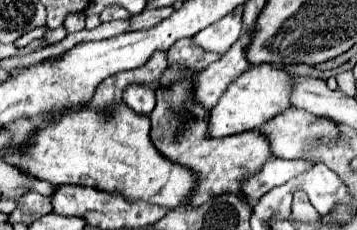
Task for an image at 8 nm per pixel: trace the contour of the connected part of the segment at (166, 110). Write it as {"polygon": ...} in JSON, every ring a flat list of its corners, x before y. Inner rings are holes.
{"polygon":[[187,77,181,83,161,89,157,93,157,105,153,113,149,115,153,127,151,127,151,141,157,147,157,151,167,157,173,163,179,163,193,171,197,185,195,191,191,191,191,199,187,201,191,207,199,207,205,201,213,199,221,193,241,193,239,185,243,177,255,175,263,163,271,159,271,149,267,139,259,133,243,133,243,135,229,135,219,139,207,139,207,111,193,99,191,95,191,79]]}

